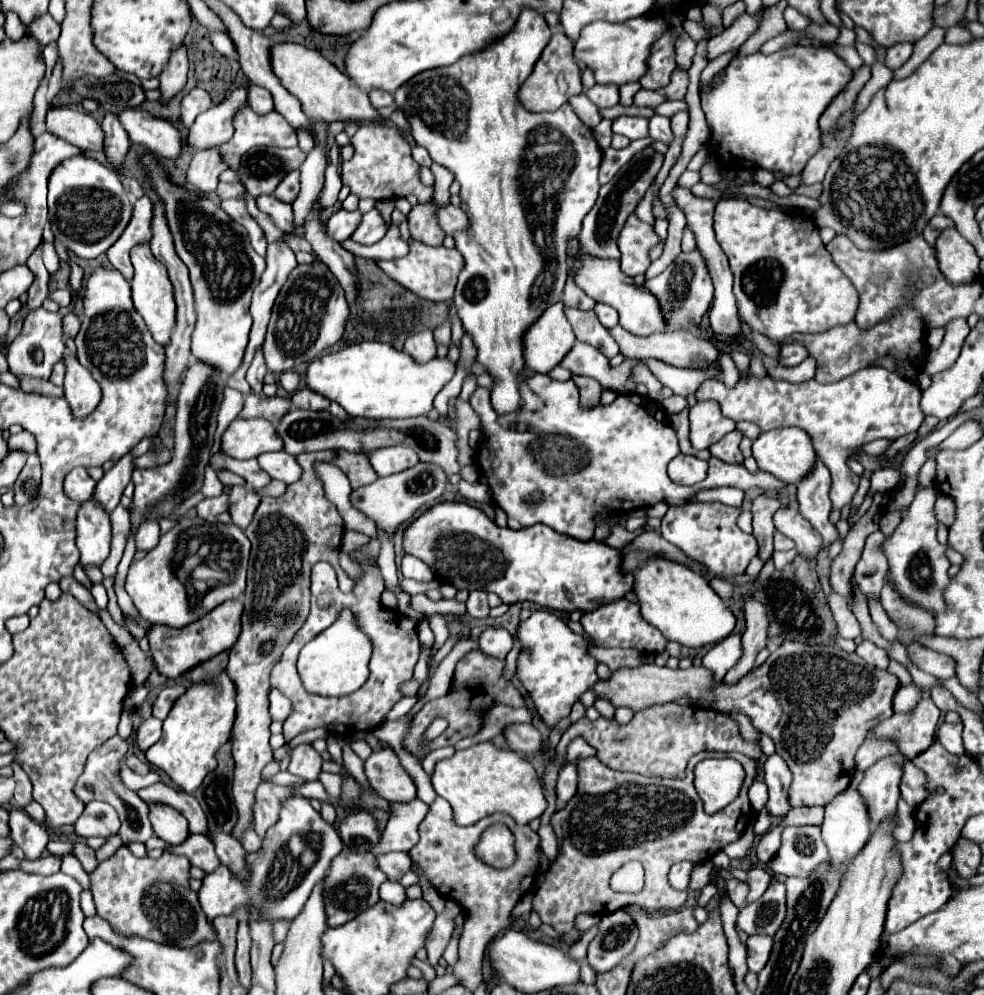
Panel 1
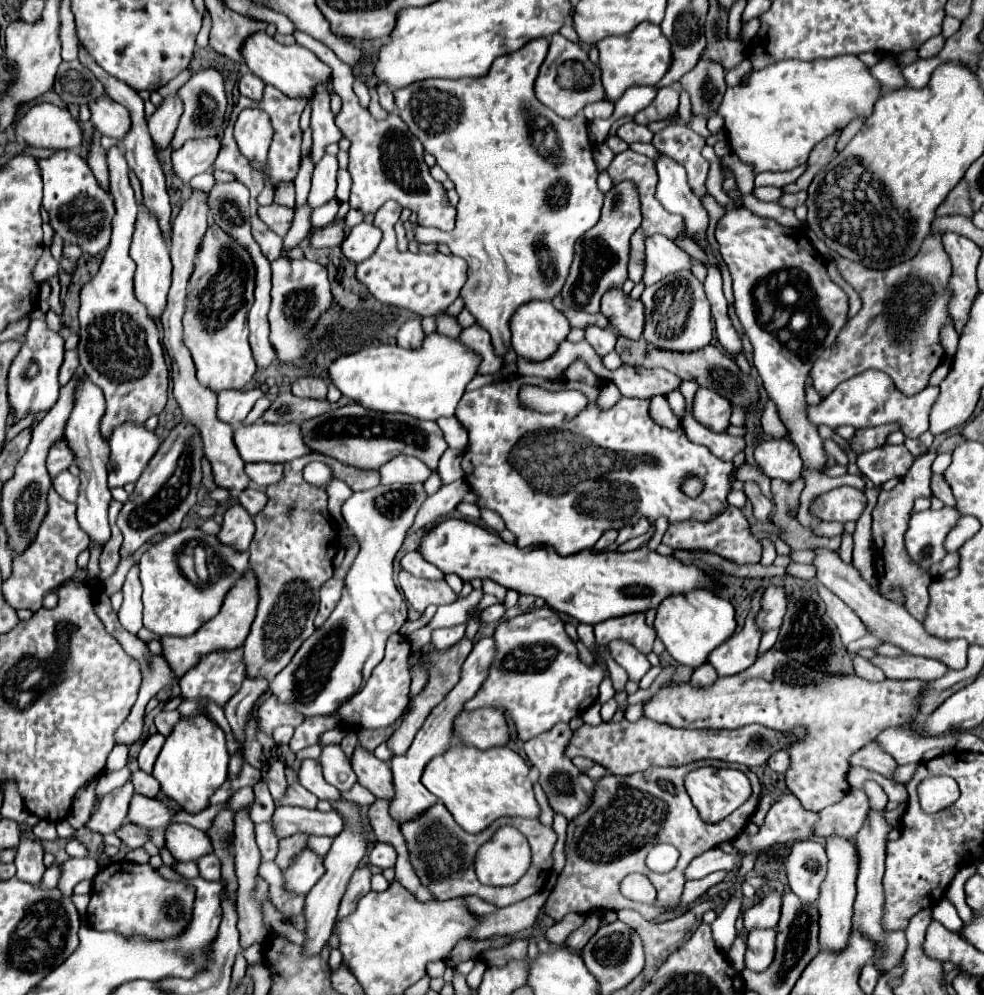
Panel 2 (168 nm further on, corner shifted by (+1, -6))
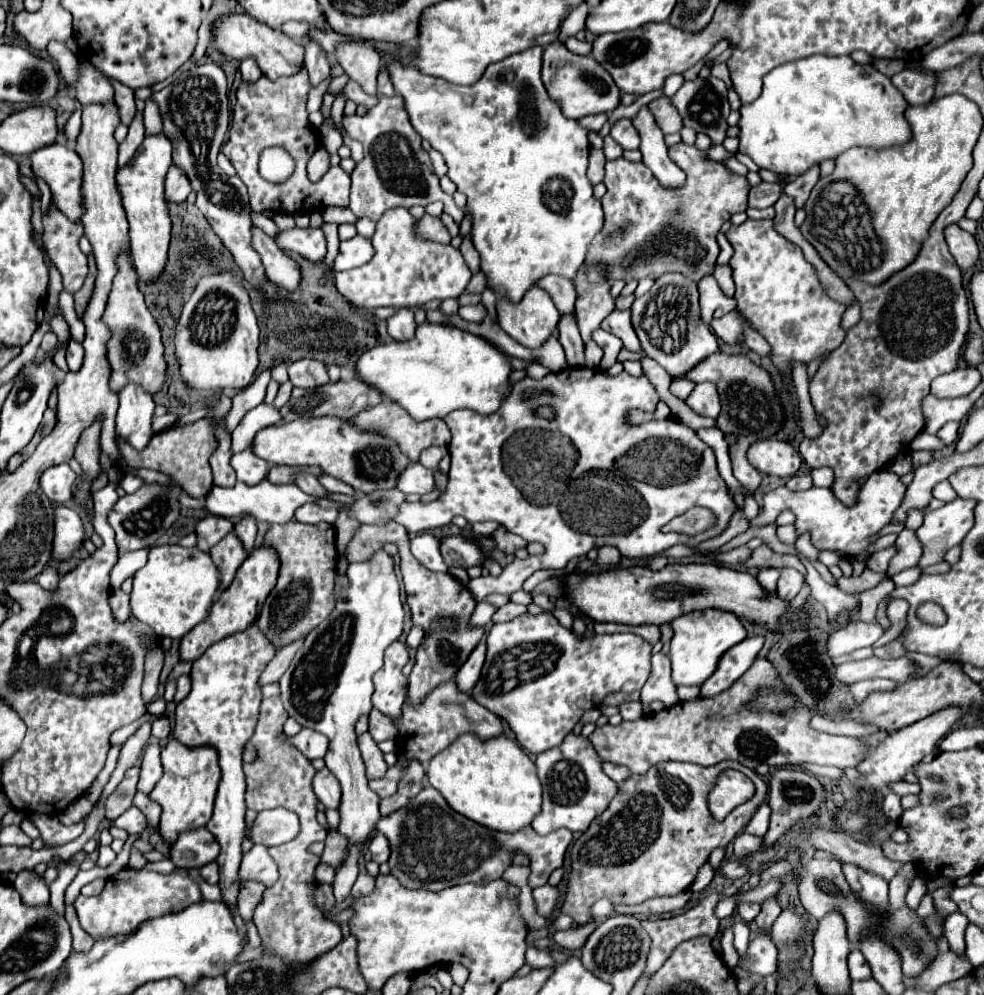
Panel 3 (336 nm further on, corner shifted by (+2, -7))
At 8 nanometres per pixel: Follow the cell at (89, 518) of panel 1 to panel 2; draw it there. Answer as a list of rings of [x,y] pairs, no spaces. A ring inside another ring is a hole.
[[[83,378],[79,382],[79,392],[75,394],[75,408],[73,414],[67,422],[65,428],[65,440],[69,448],[73,450],[75,464],[79,466],[79,476],[81,476],[81,488],[79,488],[79,498],[77,498],[77,522],[79,526],[89,534],[91,540],[105,544],[111,536],[109,522],[107,522],[107,506],[111,502],[111,492],[107,488],[107,464],[109,464],[109,444],[101,436],[99,424],[105,414],[105,396],[99,386],[95,386],[91,380]]]

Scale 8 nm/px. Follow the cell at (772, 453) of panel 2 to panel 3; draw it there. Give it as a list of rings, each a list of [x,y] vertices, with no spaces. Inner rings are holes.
[[[778,439],[756,441],[748,449],[748,461],[760,473],[776,477],[792,477],[800,469],[800,455],[792,449],[790,443]]]

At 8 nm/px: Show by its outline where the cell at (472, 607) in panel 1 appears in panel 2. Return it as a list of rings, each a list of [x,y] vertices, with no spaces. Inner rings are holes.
[[[497,604],[497,606],[489,606],[489,608],[485,608],[481,618],[483,618],[483,622],[497,622],[497,620],[503,618],[505,612],[507,612],[505,606],[503,606],[503,604]]]

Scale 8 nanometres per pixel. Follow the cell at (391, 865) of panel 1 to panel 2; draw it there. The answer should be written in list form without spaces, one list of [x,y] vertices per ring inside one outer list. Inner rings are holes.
[[[377,842],[375,848],[369,854],[369,860],[371,860],[371,864],[379,866],[381,870],[393,868],[395,866],[395,860],[397,860],[397,852],[395,852],[395,848],[391,848],[391,844]]]

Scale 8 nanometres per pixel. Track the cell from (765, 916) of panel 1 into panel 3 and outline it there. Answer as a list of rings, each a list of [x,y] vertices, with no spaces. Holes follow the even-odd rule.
[[[740,903],[740,905],[738,905],[738,913],[740,913],[740,917],[742,917],[746,923],[754,921],[754,917],[756,917],[760,911],[762,911],[762,907],[756,905],[756,903]]]

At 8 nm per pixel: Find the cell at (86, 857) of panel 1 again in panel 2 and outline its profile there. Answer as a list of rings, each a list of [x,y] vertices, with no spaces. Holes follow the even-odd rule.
[[[71,838],[69,842],[67,842],[67,854],[71,856],[71,858],[87,858],[87,850],[85,850],[85,846],[77,840],[77,838]]]

